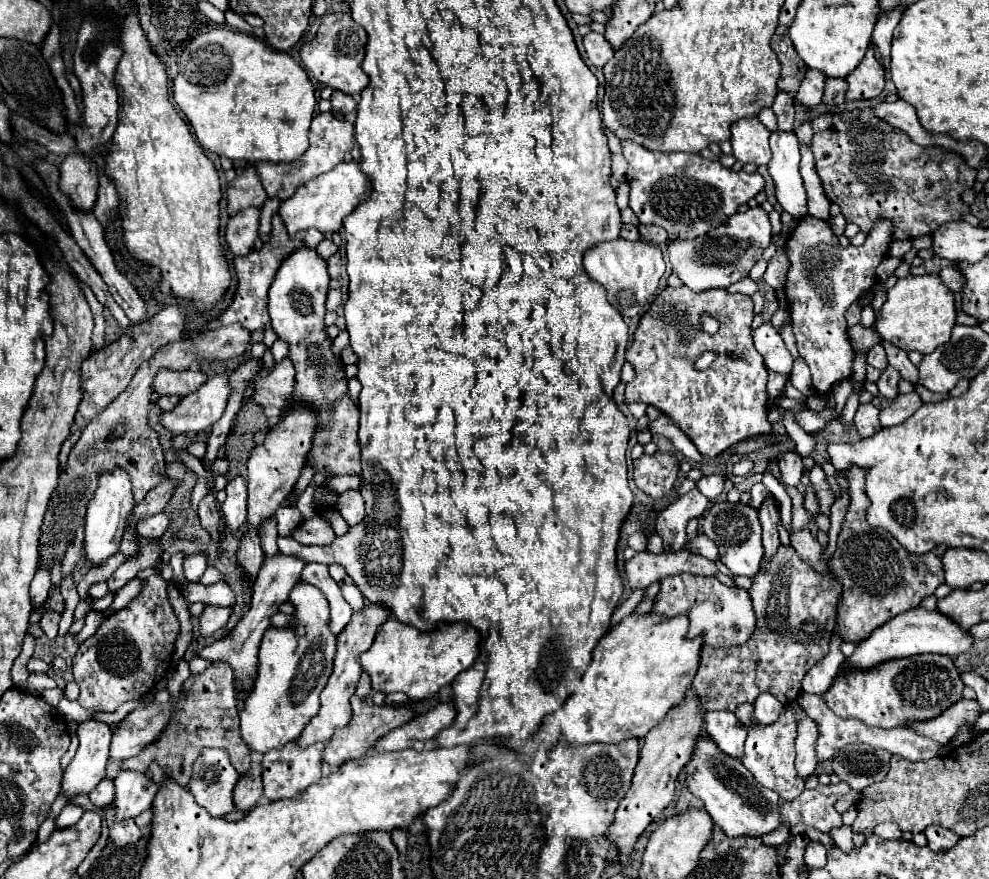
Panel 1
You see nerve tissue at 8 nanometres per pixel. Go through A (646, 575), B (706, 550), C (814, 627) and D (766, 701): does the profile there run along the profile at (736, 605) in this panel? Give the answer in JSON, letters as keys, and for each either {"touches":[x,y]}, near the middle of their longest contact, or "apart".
{"A":{"touches":[688,572]},"B":"apart","C":{"touches":[748,638]},"D":"apart"}

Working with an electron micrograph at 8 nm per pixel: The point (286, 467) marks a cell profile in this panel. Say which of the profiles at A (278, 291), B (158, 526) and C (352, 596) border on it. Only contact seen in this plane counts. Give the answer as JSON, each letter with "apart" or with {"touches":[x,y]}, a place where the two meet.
{"A":{"touches":[314,430]},"B":"apart","C":"apart"}

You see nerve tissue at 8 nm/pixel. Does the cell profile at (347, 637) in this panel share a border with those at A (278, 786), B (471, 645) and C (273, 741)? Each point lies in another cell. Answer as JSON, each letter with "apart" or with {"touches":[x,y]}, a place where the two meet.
{"A":{"touches":[310,744]},"B":{"touches":[371,644]},"C":{"touches":[321,691]}}

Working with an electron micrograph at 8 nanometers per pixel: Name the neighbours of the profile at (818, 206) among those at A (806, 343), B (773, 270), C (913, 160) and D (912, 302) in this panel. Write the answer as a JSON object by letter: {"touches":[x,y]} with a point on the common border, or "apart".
{"A":{"touches":[816,217]},"B":"apart","C":{"touches":[819,175]},"D":"apart"}

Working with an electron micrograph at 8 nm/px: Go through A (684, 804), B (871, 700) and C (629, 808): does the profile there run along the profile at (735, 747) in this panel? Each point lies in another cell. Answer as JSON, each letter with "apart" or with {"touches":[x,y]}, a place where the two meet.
{"A":"apart","B":"apart","C":{"touches":[704,719]}}

